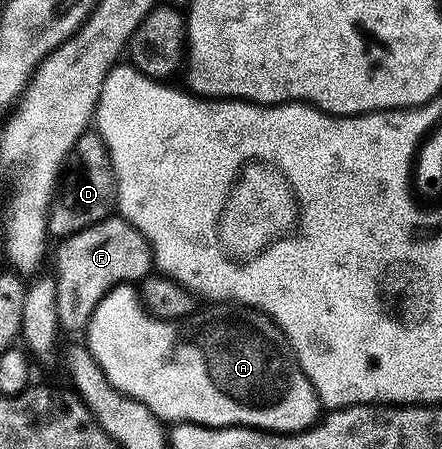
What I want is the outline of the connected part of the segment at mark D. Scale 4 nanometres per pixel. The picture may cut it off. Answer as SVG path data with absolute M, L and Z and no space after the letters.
M88 130L78 139L60 180L60 191L50 205L48 232L51 237L65 238L105 220L116 208L116 185L110 151L97 130Z

